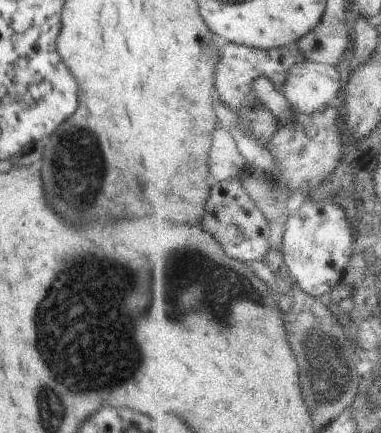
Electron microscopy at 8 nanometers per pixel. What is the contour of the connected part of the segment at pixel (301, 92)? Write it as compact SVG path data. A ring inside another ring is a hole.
M305 60L289 73L284 93L295 109L311 114L337 106L341 92L341 72L335 65Z

